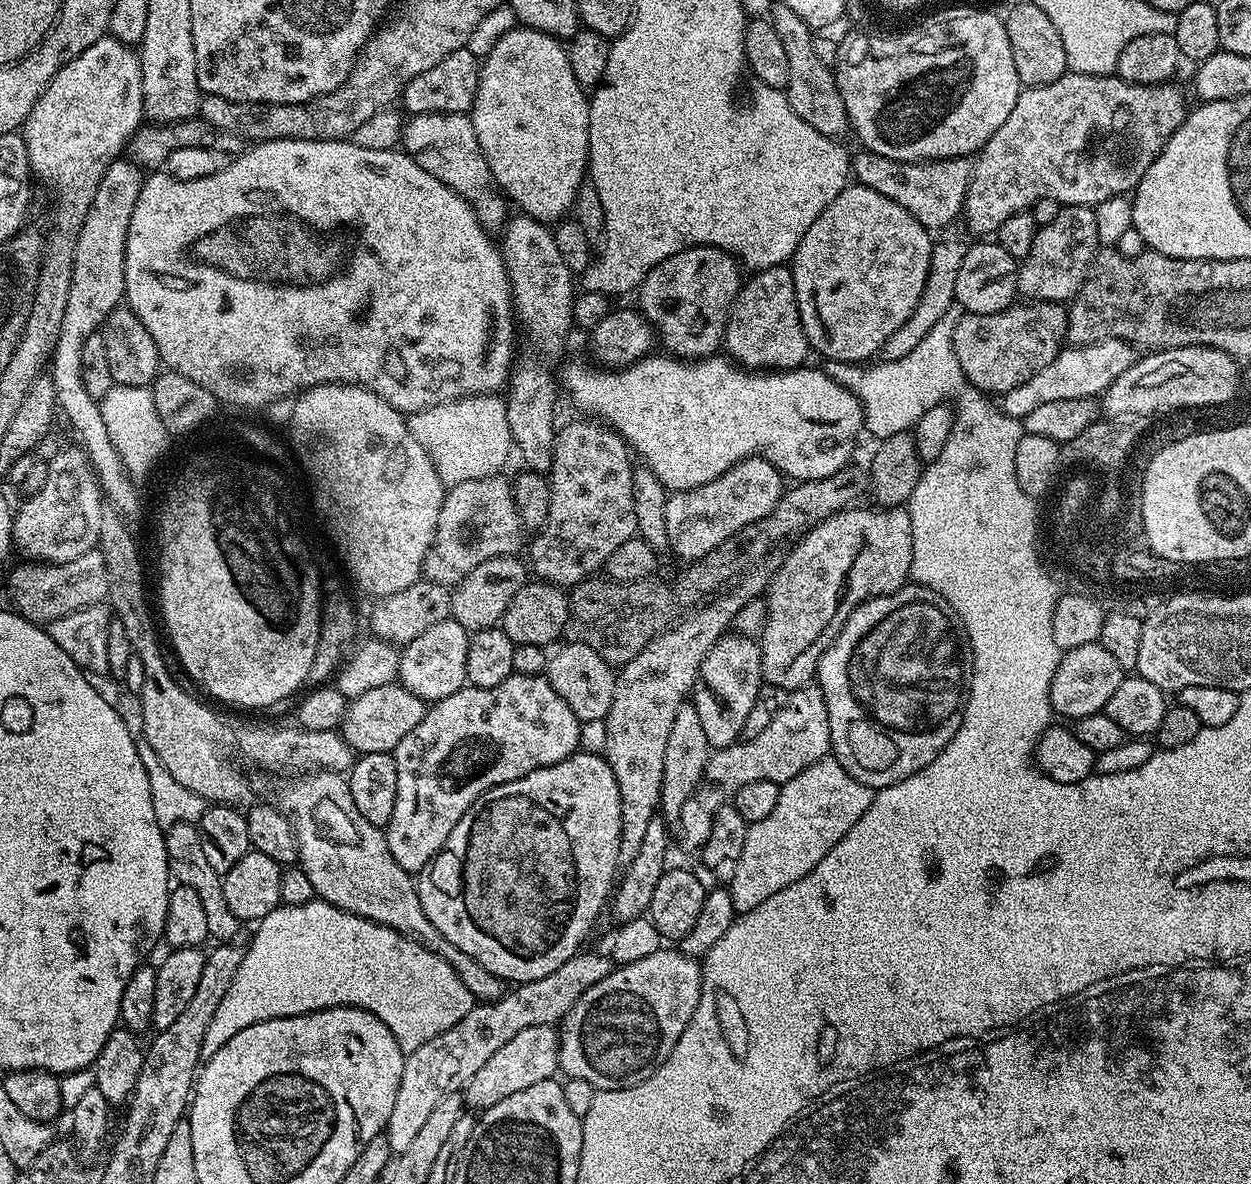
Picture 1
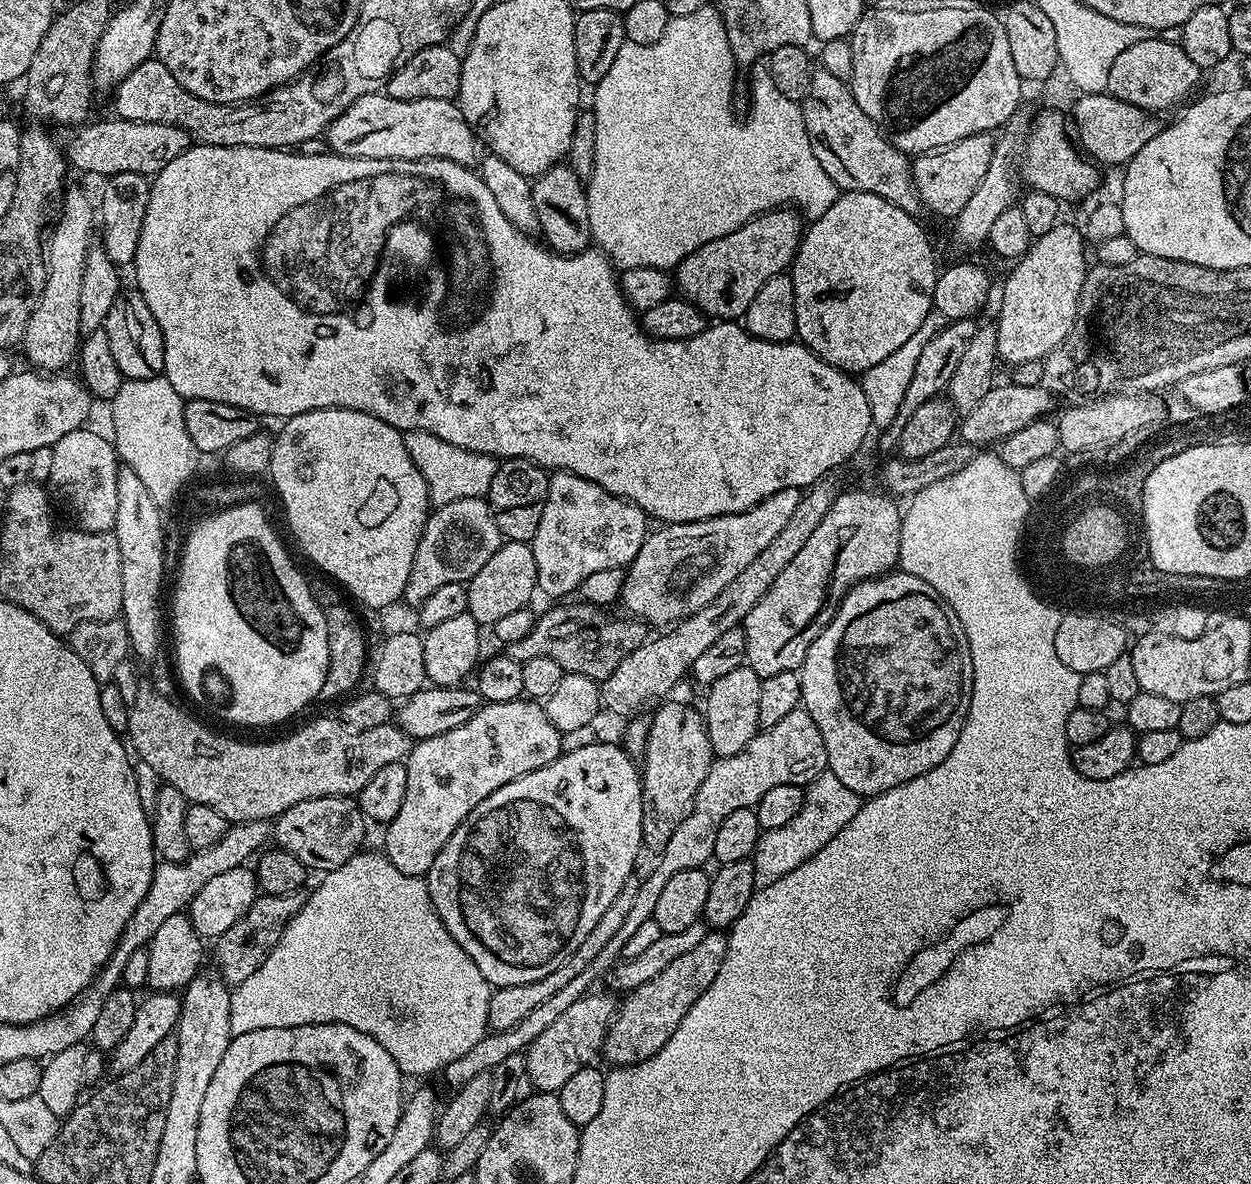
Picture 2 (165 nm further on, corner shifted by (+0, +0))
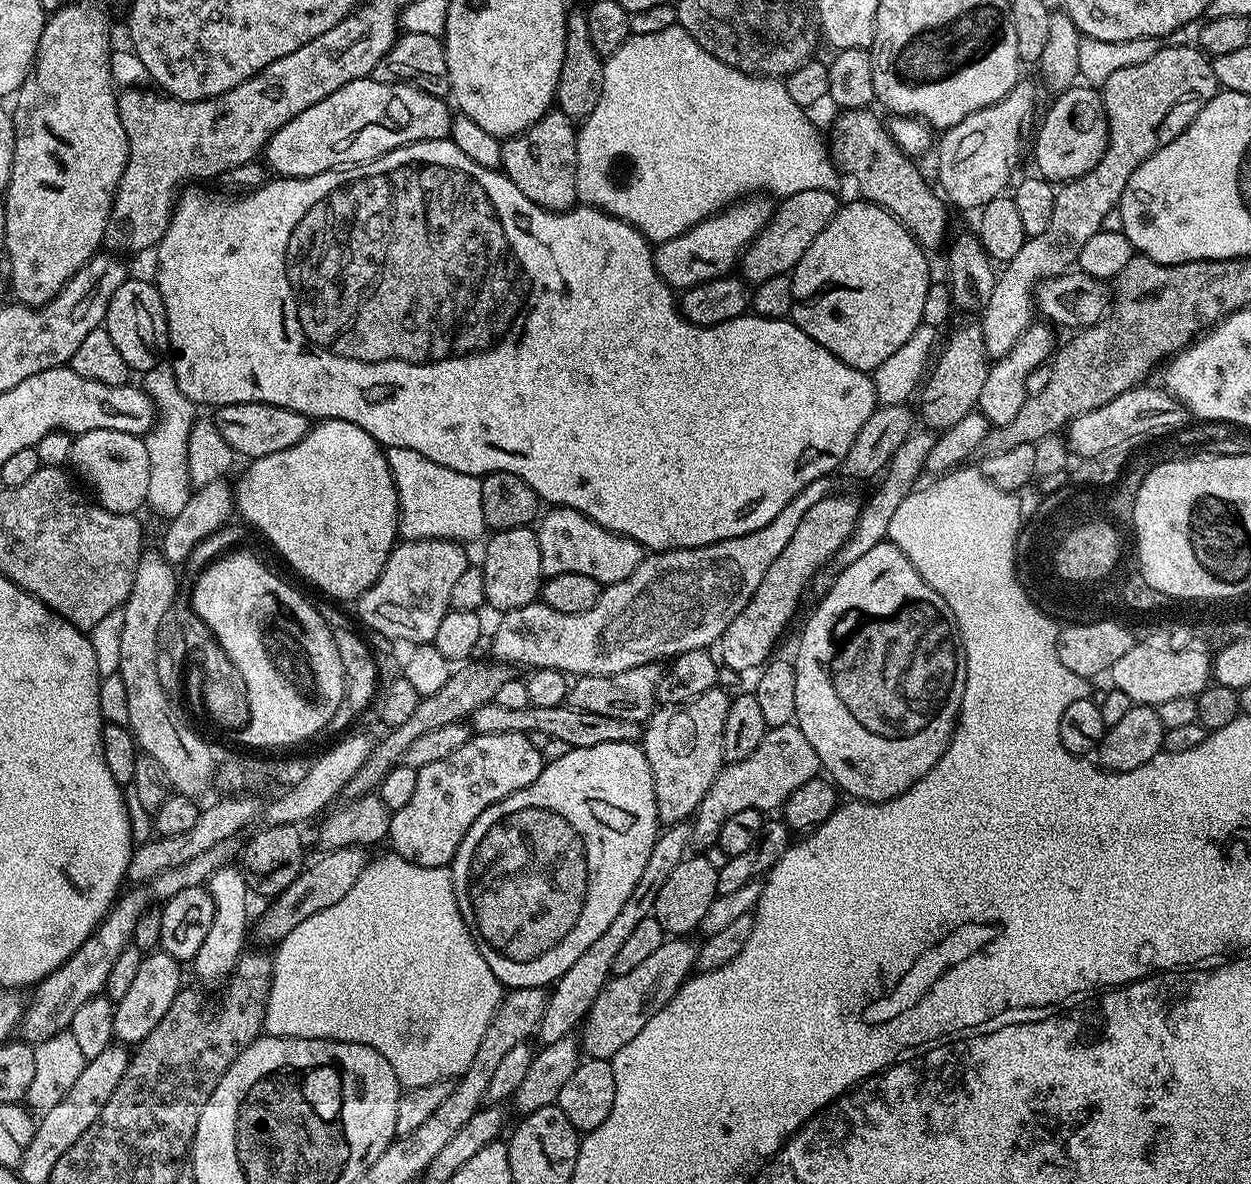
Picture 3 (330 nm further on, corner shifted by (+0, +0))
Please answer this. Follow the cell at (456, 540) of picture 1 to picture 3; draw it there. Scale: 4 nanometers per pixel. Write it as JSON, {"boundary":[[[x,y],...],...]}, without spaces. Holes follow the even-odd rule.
{"boundary":[[[404,540],[392,549],[382,574],[355,601],[360,620],[388,640],[405,640],[408,646],[435,641],[438,625],[452,608],[450,590],[470,566],[455,540]]]}

